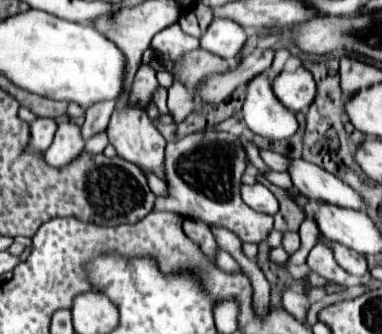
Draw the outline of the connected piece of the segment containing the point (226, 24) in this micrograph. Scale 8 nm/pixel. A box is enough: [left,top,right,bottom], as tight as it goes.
[201,18,247,60]

